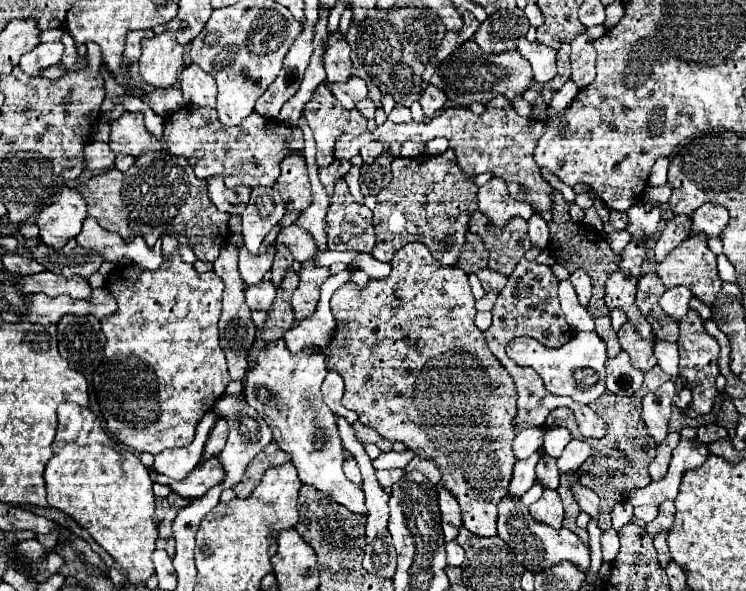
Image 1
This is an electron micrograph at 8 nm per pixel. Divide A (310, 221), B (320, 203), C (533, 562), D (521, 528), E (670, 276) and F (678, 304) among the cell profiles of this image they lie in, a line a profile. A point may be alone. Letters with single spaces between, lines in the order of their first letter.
A B
C D
E
F

